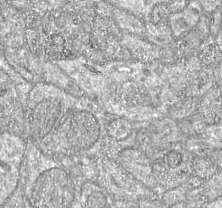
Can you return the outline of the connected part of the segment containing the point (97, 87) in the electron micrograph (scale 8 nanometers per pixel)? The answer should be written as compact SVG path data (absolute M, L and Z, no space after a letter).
M75 54L72 58L53 61L77 87L83 96L96 102L107 115L121 117L133 124L148 124L169 115L171 107L176 104L182 95L173 91L169 83L160 75L157 64L148 64L141 61L108 59L103 63L93 62L83 55Z

